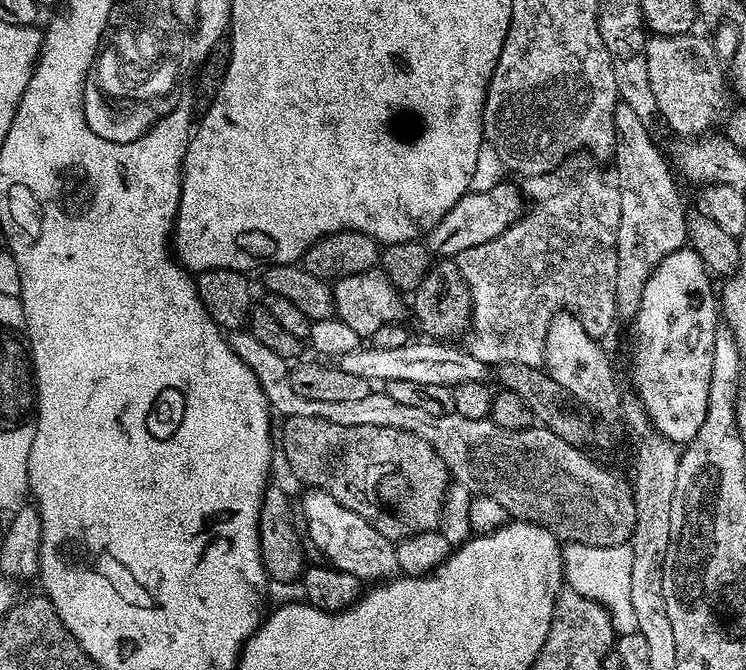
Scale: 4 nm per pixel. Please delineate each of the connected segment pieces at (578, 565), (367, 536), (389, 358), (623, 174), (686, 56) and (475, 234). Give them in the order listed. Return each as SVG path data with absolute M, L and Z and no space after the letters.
M565 543L562 548L562 559L567 587L603 604L612 618L613 633L629 636L636 631L638 617L634 615L634 606L630 599L630 574L634 566L631 547L619 544L613 548L599 548Z
M315 490L305 491L304 501L299 501L298 508L302 513L308 527L307 539L318 546L320 556L331 567L342 570L346 574L354 574L362 582L384 582L395 577L398 572L398 558L396 557L396 544L388 540L362 514L354 514L342 502L334 502L330 494Z
M410 340L406 346L389 350L370 350L368 355L367 377L378 382L386 380L414 382L415 385L442 385L456 387L462 382L487 383L492 372L491 365L480 359L479 355L456 347L456 344L439 340Z
M620 102L616 105L614 126L618 141L614 153L617 176L615 179L618 181L622 206L616 235L616 310L617 313L626 312L626 315L632 316L641 302L645 282L662 262L662 258L688 244L689 217L684 214L684 200L676 189L677 177L669 161L664 161L659 146L652 141L652 136L648 133L649 125L642 118L638 118L638 114L634 114L628 104Z
M685 34L682 36L658 36L649 39L646 49L646 66L650 74L650 90L654 90L656 112L664 115L664 120L676 132L696 132L704 134L712 127L716 116L716 107L720 104L720 95L726 92L726 72L722 60L716 57L716 48L704 36Z
M496 184L493 188L488 188L485 192L469 191L467 196L463 196L459 202L453 206L446 214L446 218L442 218L442 222L438 222L438 226L434 226L434 230L429 232L426 237L426 243L433 253L440 258L455 258L460 255L462 250L473 248L474 246L482 246L482 242L490 242L494 238L498 238L506 229L515 224L522 215L522 207L520 208L520 192L512 184Z

